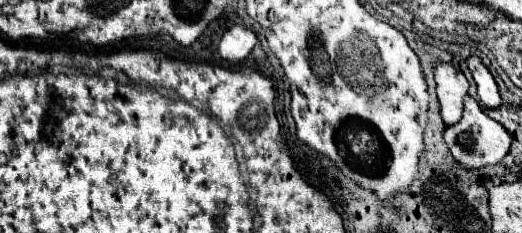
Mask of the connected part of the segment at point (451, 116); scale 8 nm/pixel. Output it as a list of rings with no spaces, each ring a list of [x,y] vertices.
[[[437,65],[435,81],[437,81],[437,97],[441,103],[441,117],[449,127],[461,119],[463,99],[467,95],[469,81],[453,65]]]

